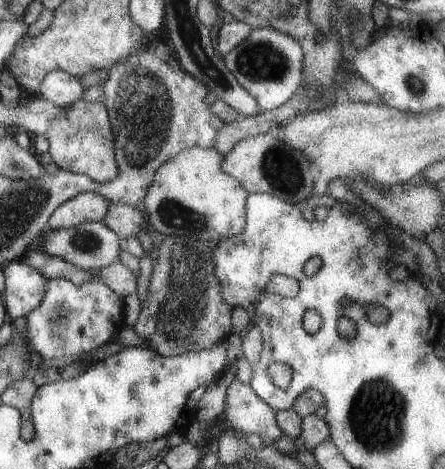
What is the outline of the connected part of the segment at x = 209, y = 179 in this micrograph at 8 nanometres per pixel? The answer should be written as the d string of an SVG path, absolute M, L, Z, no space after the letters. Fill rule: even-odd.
M183 148L179 154L165 160L154 175L153 184L149 186L145 198L141 200L141 211L145 214L145 222L151 230L167 237L190 235L195 240L219 242L233 238L245 230L247 224L246 201L250 196L237 180L221 170L223 155L214 148Z

